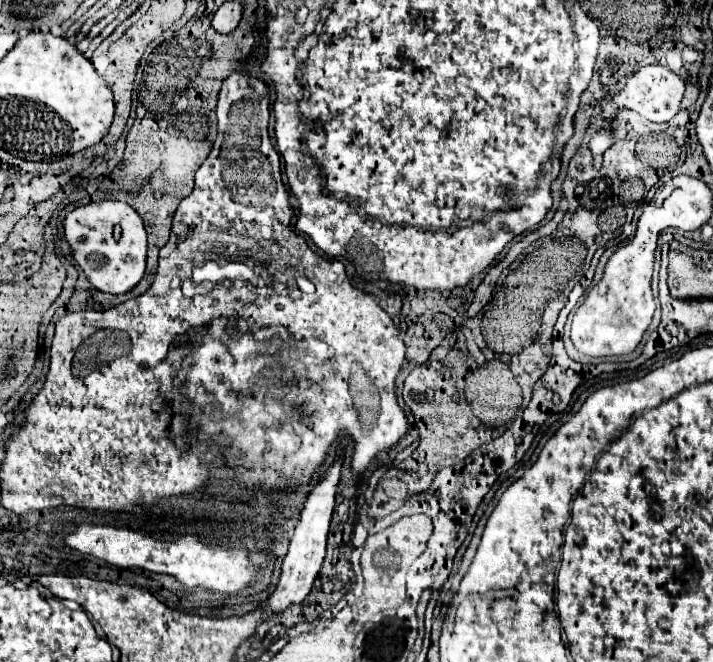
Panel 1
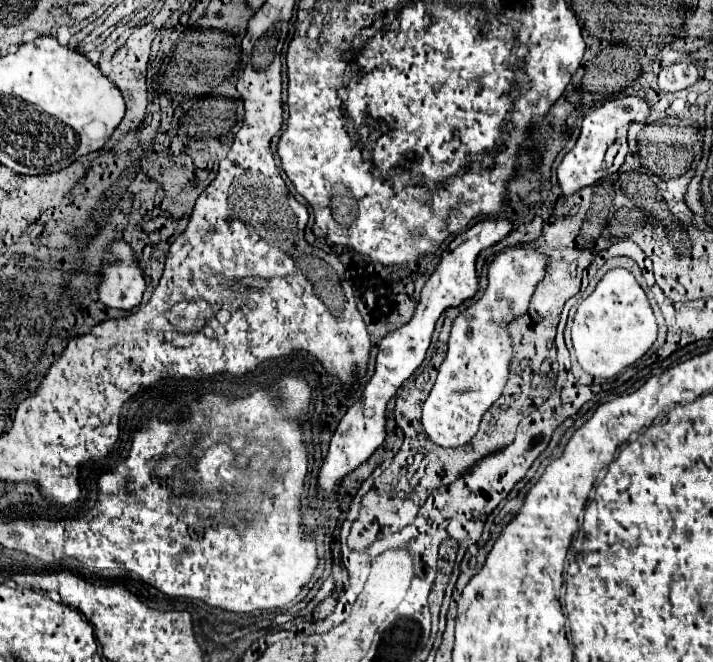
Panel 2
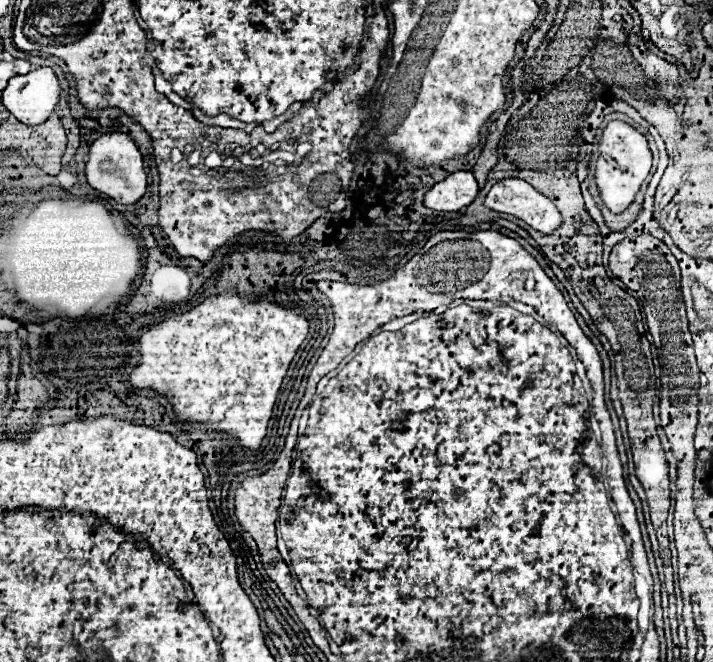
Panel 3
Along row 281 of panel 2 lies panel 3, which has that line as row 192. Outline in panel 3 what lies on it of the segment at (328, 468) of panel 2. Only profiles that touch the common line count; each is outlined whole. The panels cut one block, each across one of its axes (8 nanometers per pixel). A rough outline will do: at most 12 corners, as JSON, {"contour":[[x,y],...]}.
{"contour":[[458,170],[426,192],[424,204],[460,212],[478,194],[472,172]]}

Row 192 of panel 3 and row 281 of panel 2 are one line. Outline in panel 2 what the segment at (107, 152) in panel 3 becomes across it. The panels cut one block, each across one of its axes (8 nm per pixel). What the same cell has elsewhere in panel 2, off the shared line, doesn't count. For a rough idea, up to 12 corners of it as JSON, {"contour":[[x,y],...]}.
{"contour":[[126,242],[102,268],[100,300],[118,310],[142,302],[144,276]]}

